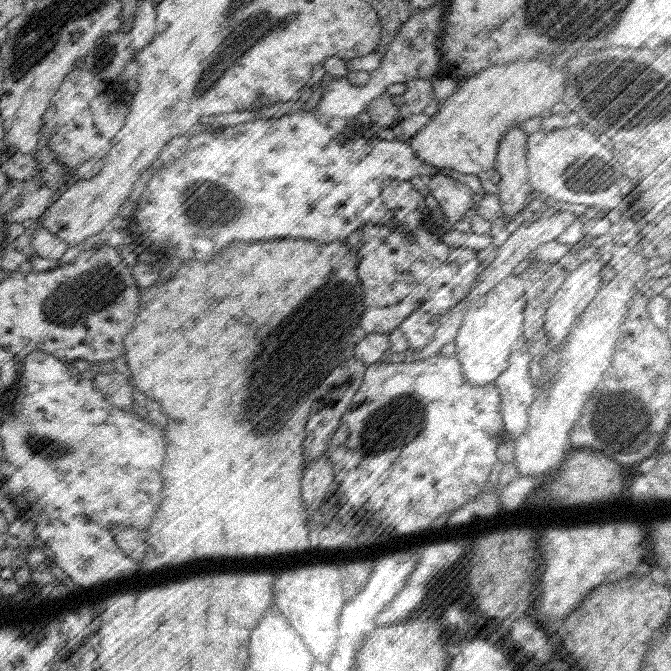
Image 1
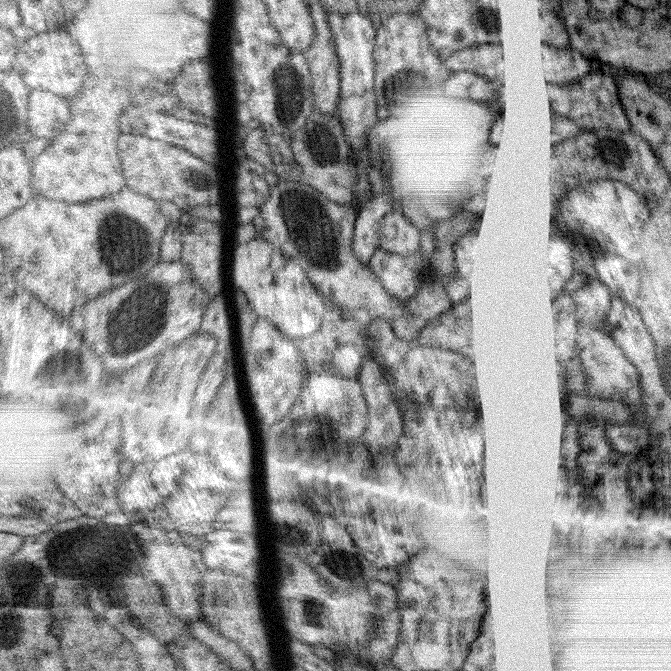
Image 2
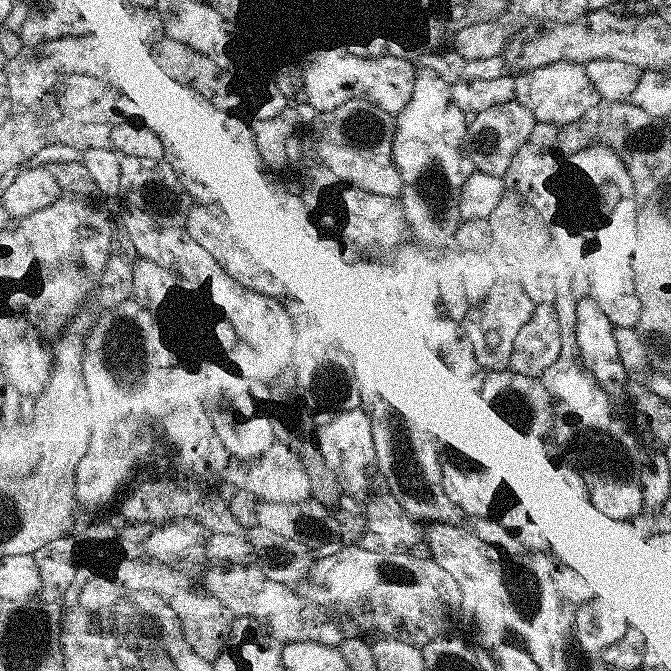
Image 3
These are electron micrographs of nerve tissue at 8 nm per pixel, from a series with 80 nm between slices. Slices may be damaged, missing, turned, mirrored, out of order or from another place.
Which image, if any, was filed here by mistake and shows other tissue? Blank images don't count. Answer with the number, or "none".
1

